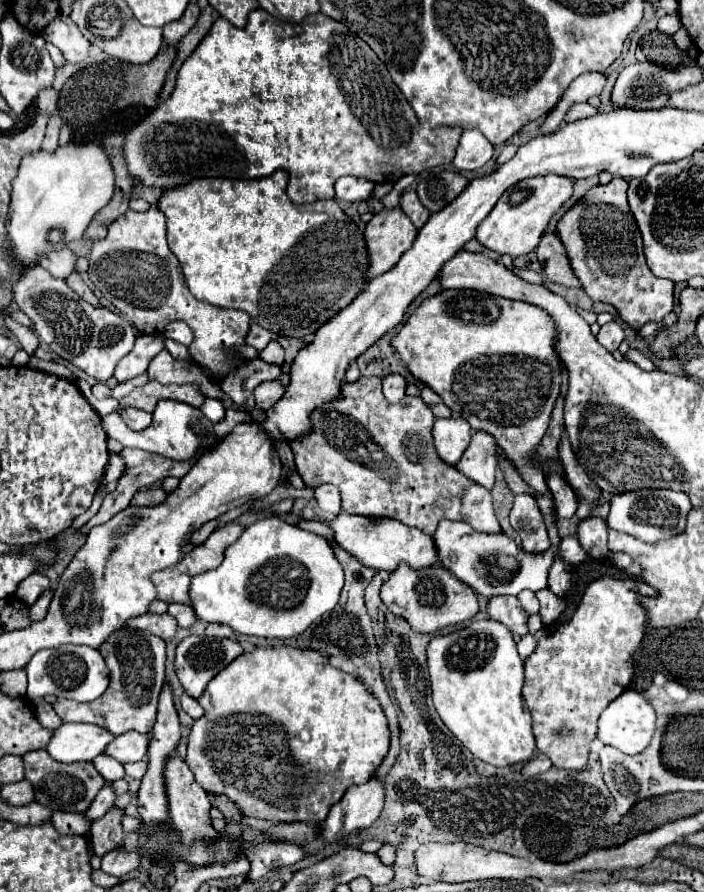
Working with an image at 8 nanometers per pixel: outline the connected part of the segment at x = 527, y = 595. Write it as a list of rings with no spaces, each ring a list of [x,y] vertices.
[[[521,591],[521,593],[517,595],[517,599],[519,599],[521,607],[523,607],[529,615],[539,613],[539,601],[537,601],[537,597],[535,597],[533,591]]]

